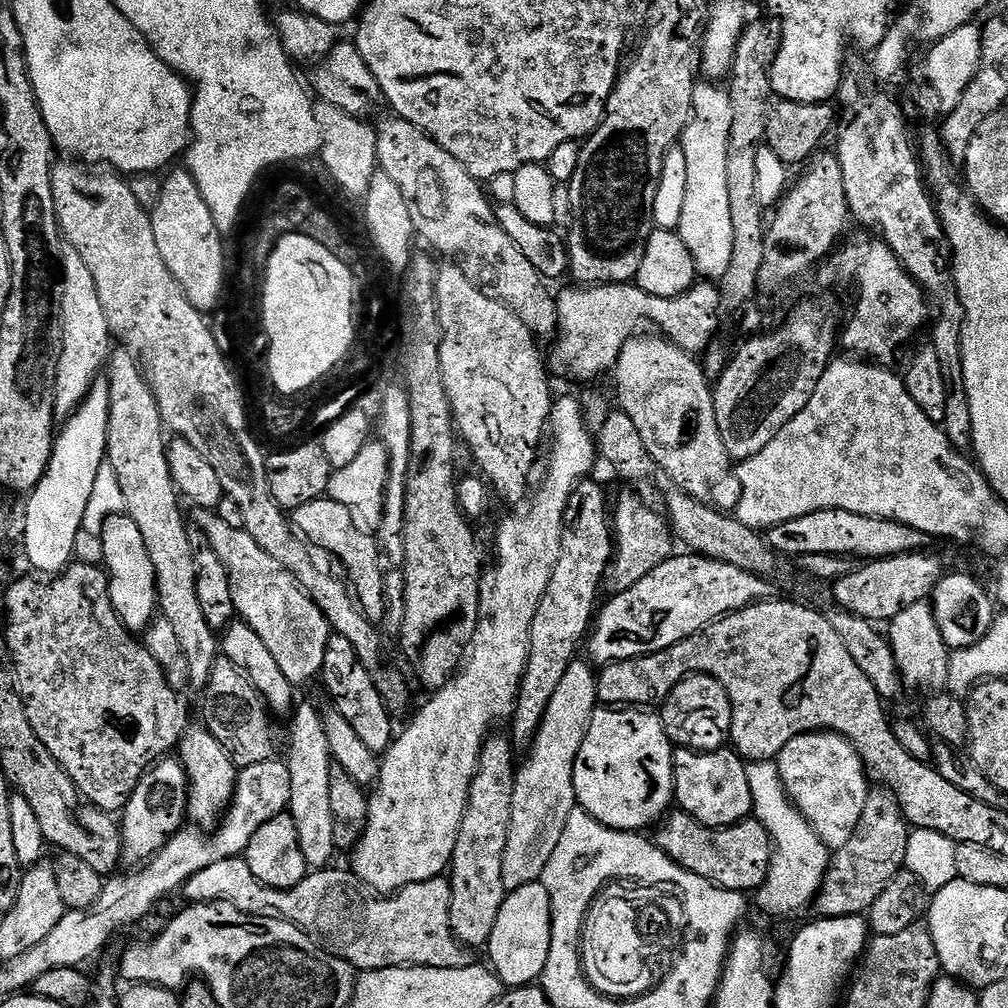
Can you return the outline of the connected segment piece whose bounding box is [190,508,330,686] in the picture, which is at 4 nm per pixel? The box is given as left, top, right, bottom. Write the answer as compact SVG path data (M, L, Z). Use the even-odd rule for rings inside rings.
M197 508L191 514L191 523L196 523L208 539L205 540L207 547L212 548L222 560L222 566L226 566L237 617L248 624L258 638L262 638L282 674L286 674L293 686L300 686L315 676L317 679L324 667L330 635L328 620L322 610L318 610L294 577L278 566L278 562L274 562L274 558L270 558L270 554L266 554L266 550L262 550L243 528L229 526L222 522L220 515L207 508Z

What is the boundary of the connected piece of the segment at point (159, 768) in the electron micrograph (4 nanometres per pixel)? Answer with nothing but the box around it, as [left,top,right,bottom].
[120,758,188,868]

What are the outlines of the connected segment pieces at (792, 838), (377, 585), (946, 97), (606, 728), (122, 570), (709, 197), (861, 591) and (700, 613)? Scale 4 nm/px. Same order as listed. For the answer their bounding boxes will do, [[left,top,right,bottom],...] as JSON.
[[746,761,832,918],[290,498,388,625],[912,23,982,120],[574,707,675,833],[99,514,158,633],[678,82,734,282],[831,550,946,622],[586,554,774,666]]

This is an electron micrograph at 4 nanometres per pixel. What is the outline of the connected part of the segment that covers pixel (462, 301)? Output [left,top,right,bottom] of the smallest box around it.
[436,263,554,505]

